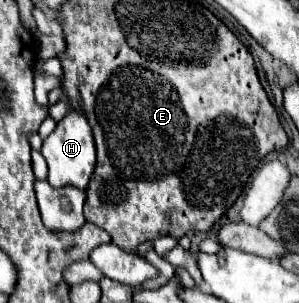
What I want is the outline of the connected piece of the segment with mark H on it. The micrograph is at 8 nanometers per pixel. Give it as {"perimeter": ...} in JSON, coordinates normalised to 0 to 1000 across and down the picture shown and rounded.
{"perimeter":[[[271,356],[237,363],[204,403],[191,403],[191,422],[144,462],[137,508],[157,528],[164,548],[164,601],[197,620],[197,614],[251,614],[284,627],[298,607],[298,587],[318,561],[318,482],[311,482],[311,436],[298,422],[291,383]]]}

